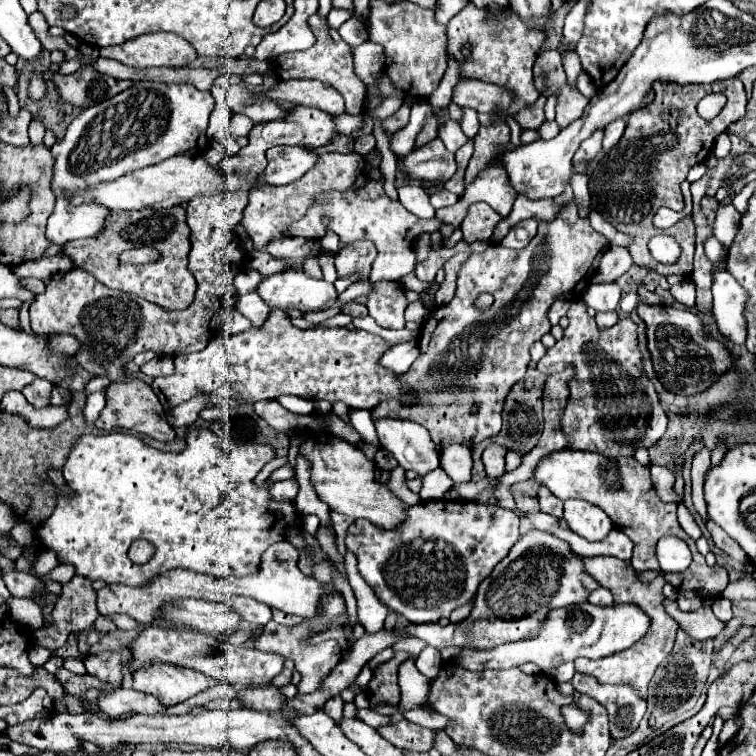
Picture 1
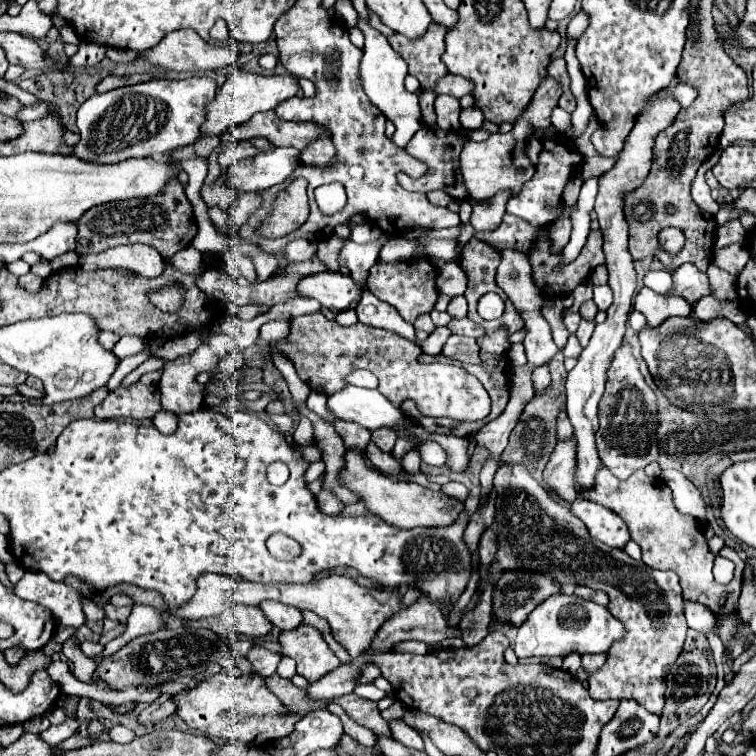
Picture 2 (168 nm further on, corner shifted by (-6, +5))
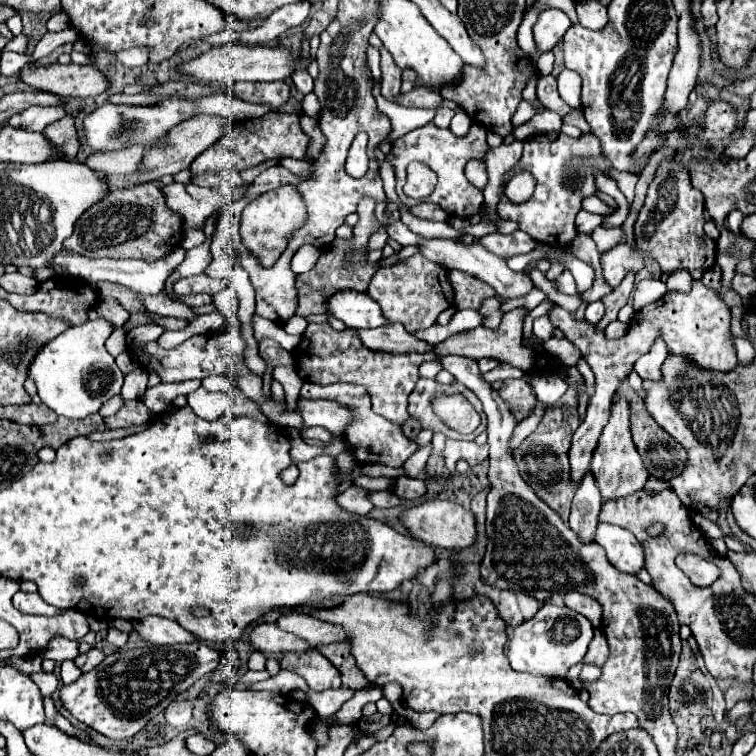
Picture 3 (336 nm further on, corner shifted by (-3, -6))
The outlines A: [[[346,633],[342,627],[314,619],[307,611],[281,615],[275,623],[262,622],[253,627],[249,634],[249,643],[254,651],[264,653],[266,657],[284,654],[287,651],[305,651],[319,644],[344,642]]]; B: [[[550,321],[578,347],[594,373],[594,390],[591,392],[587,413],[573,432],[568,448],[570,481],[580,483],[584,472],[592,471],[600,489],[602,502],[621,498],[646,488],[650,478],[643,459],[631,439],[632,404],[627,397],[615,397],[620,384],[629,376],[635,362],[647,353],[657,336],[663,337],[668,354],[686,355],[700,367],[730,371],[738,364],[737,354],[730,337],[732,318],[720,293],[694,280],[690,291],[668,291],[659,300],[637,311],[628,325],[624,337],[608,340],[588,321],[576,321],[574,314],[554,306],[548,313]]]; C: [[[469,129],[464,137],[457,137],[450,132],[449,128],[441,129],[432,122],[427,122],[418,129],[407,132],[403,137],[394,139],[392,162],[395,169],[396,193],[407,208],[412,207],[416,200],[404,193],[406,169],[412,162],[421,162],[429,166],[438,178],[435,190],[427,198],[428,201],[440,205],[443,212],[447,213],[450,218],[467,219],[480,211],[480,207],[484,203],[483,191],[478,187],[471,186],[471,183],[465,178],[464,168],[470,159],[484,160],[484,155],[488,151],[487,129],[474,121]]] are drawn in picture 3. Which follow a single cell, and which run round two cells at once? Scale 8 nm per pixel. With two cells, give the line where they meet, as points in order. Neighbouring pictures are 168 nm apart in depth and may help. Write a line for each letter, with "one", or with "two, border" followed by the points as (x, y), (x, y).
A: two, border (274, 624), (282, 630), (295, 634), (310, 646)
B: two, border (614, 395), (611, 398), (607, 420), (591, 451), (589, 468)
C: one

